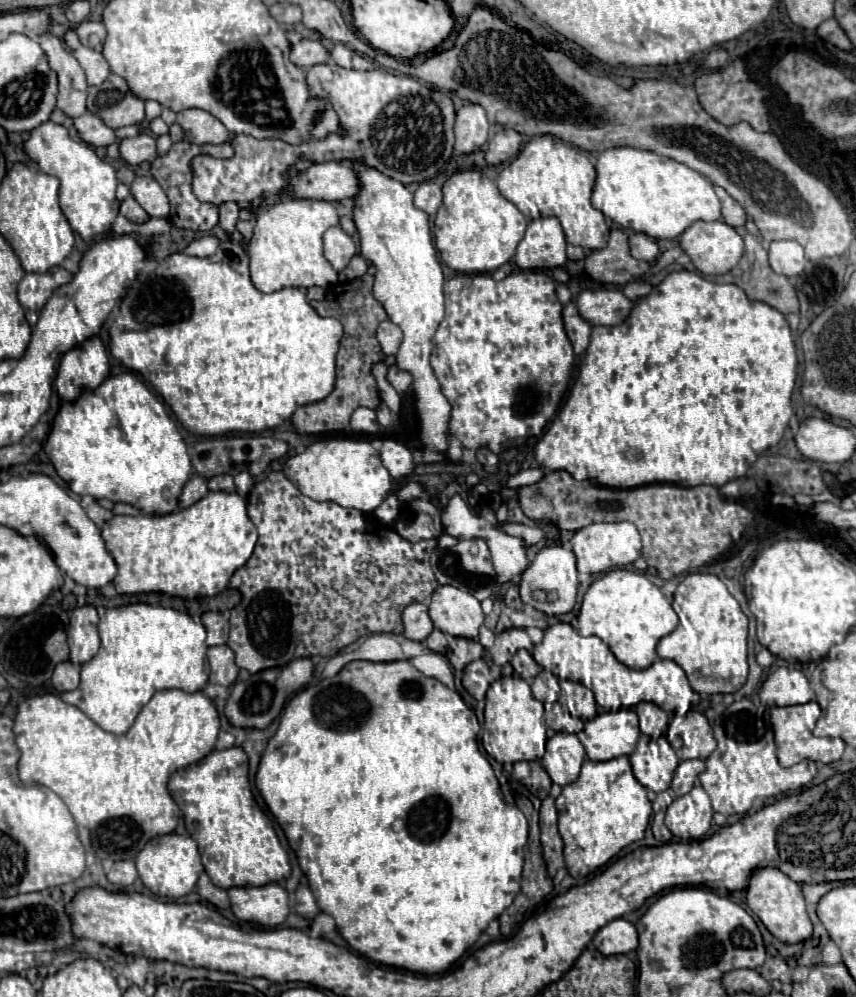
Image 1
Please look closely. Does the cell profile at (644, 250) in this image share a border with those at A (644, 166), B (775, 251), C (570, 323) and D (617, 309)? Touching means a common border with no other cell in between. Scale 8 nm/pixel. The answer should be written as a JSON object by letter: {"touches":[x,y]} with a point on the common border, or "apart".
{"A":{"touches":[645,235]},"B":"apart","C":"apart","D":"apart"}

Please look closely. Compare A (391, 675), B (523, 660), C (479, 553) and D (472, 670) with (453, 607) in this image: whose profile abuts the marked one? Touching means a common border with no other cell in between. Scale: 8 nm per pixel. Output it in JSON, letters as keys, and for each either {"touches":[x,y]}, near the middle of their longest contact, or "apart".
{"A":"apart","B":"apart","C":{"touches":[463,591]},"D":"apart"}

